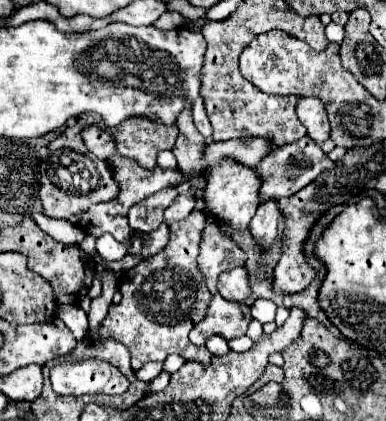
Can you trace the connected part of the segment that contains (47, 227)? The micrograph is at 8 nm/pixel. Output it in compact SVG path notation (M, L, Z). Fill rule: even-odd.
M35 212L33 214L33 220L35 220L35 224L43 232L47 232L49 236L53 236L57 242L63 242L63 244L79 244L85 238L83 228L79 228L79 226L75 226L71 222L49 218L49 216L41 214L41 212Z

